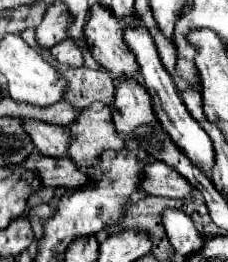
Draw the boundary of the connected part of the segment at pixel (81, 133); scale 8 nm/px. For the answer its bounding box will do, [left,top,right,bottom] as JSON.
[65,102,125,170]

